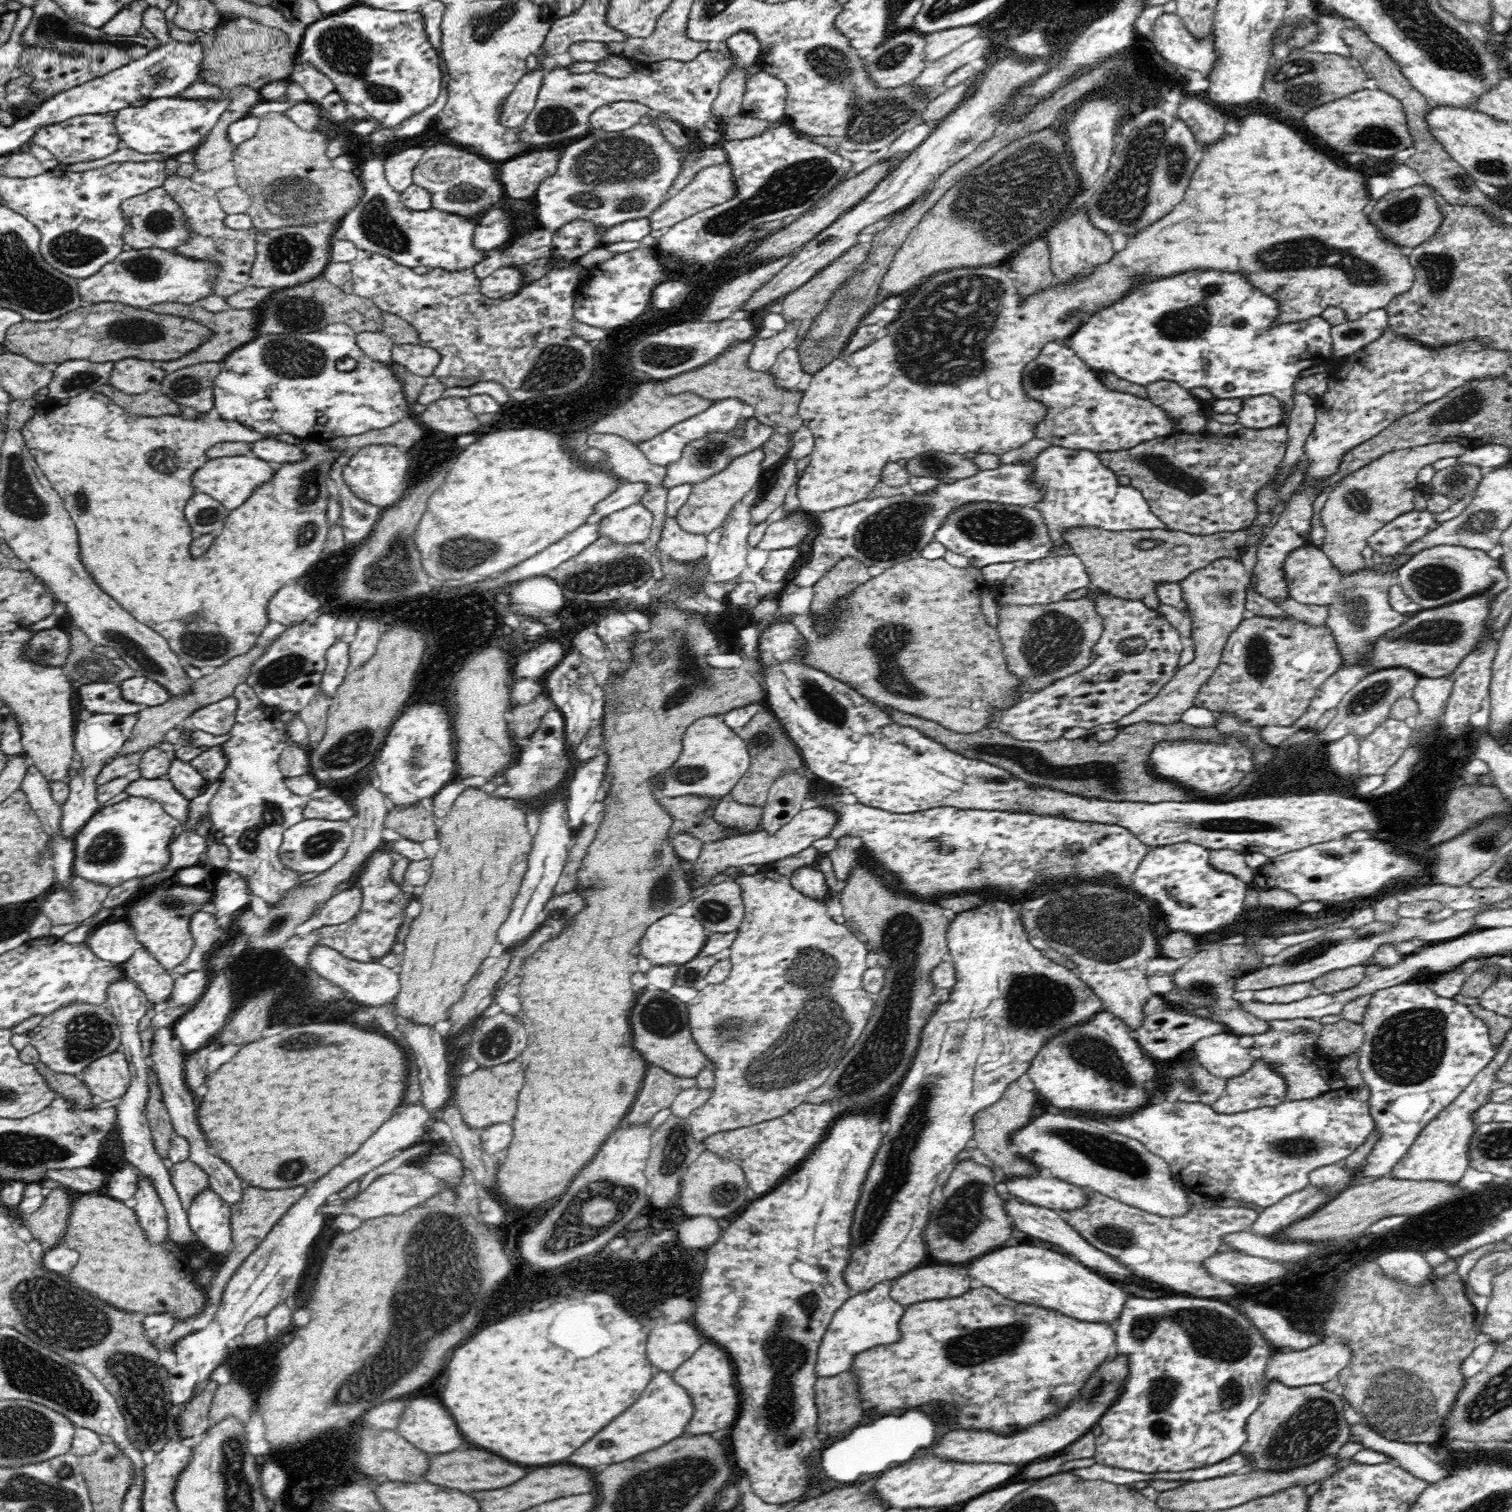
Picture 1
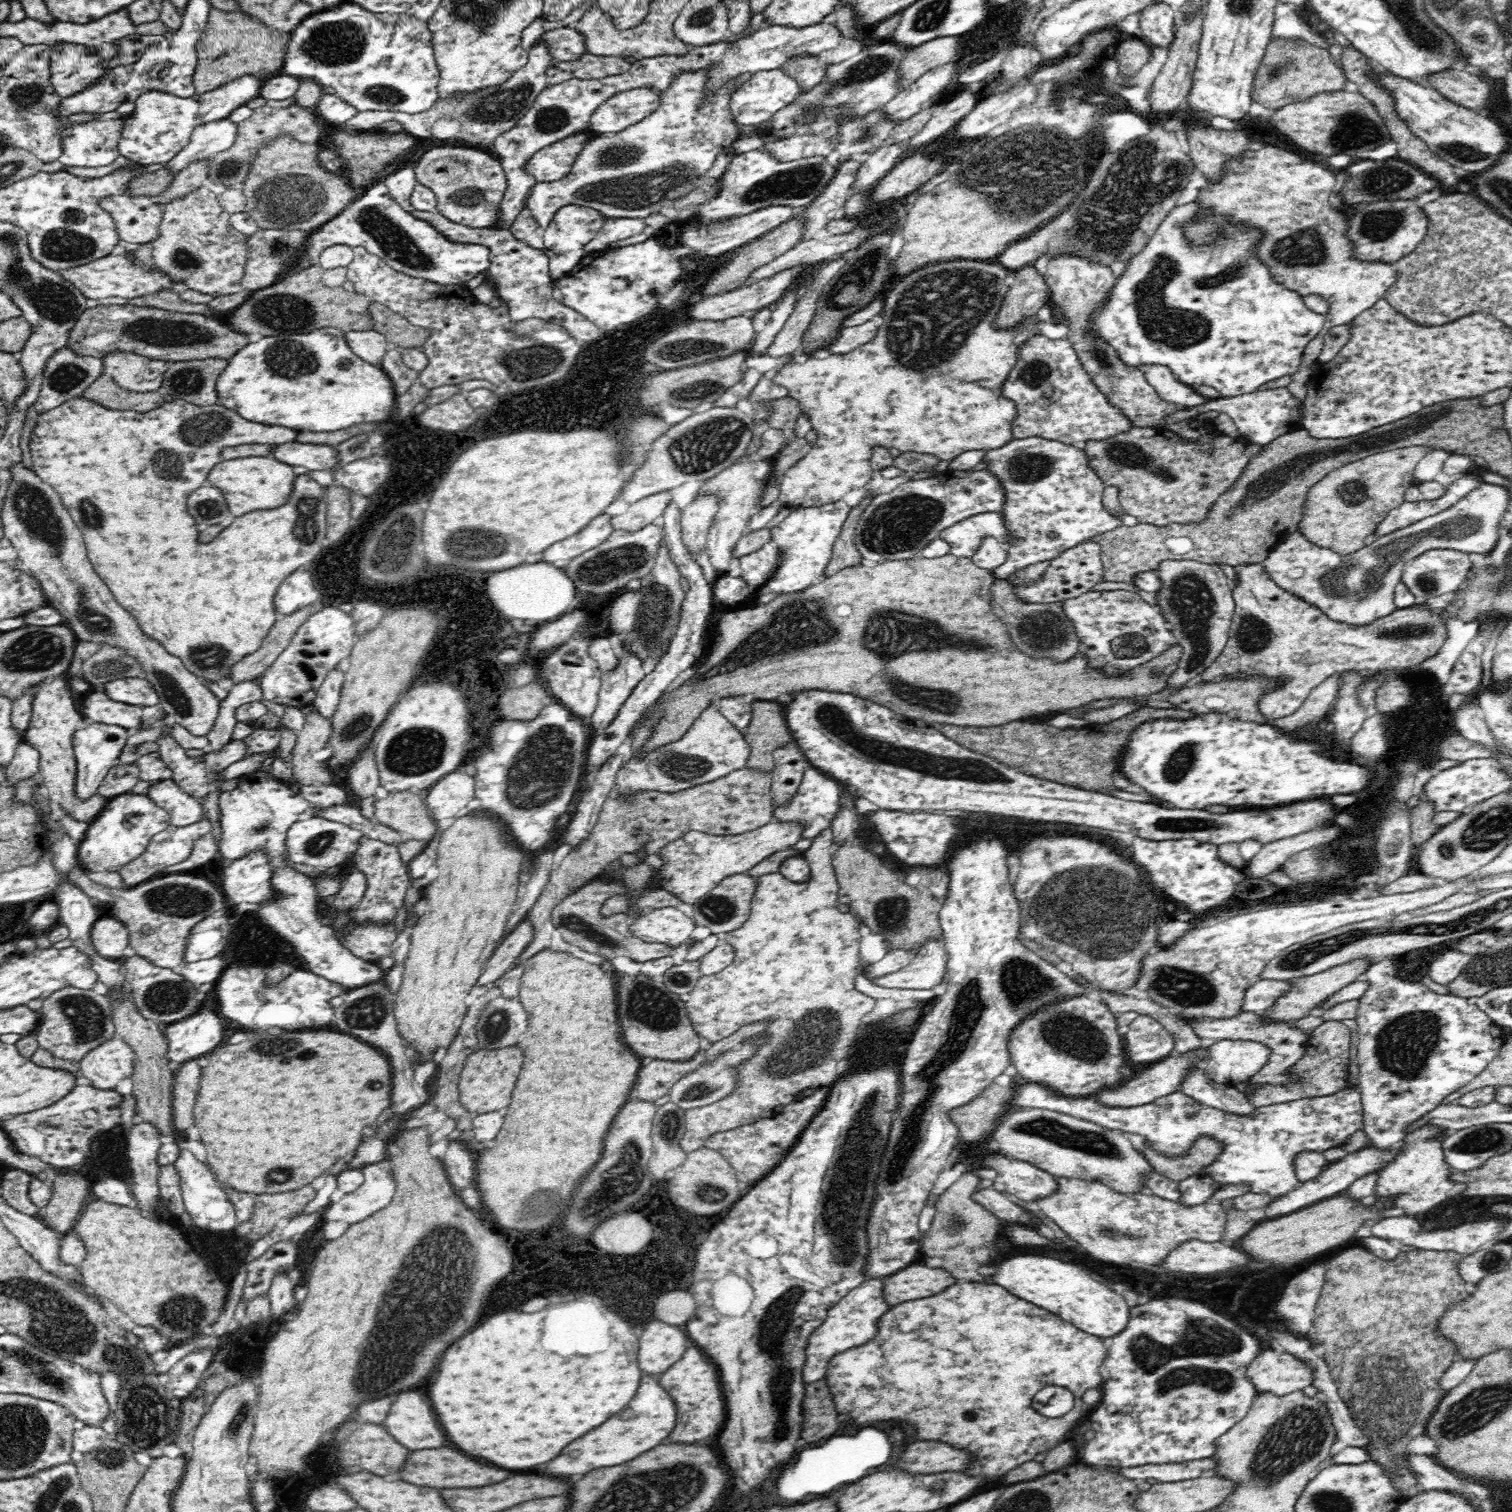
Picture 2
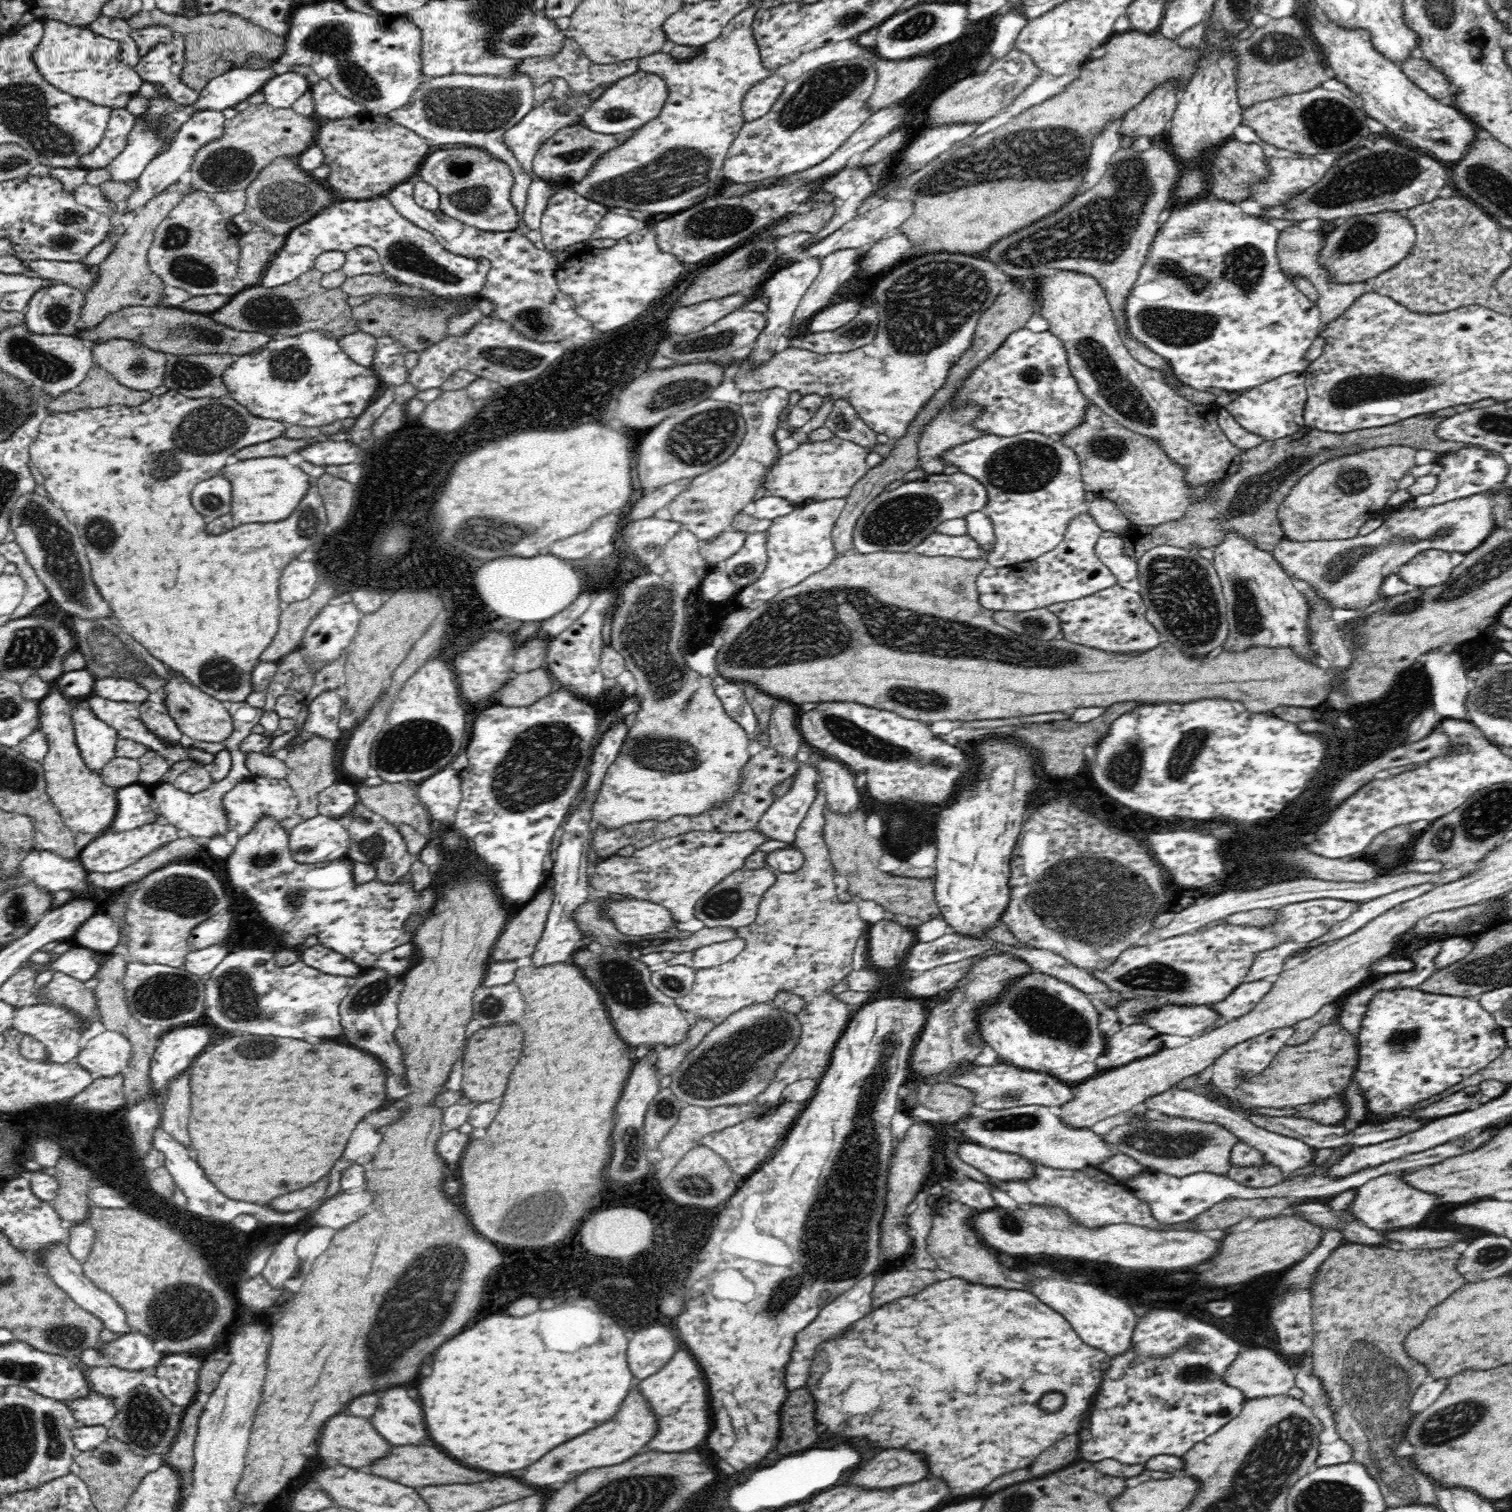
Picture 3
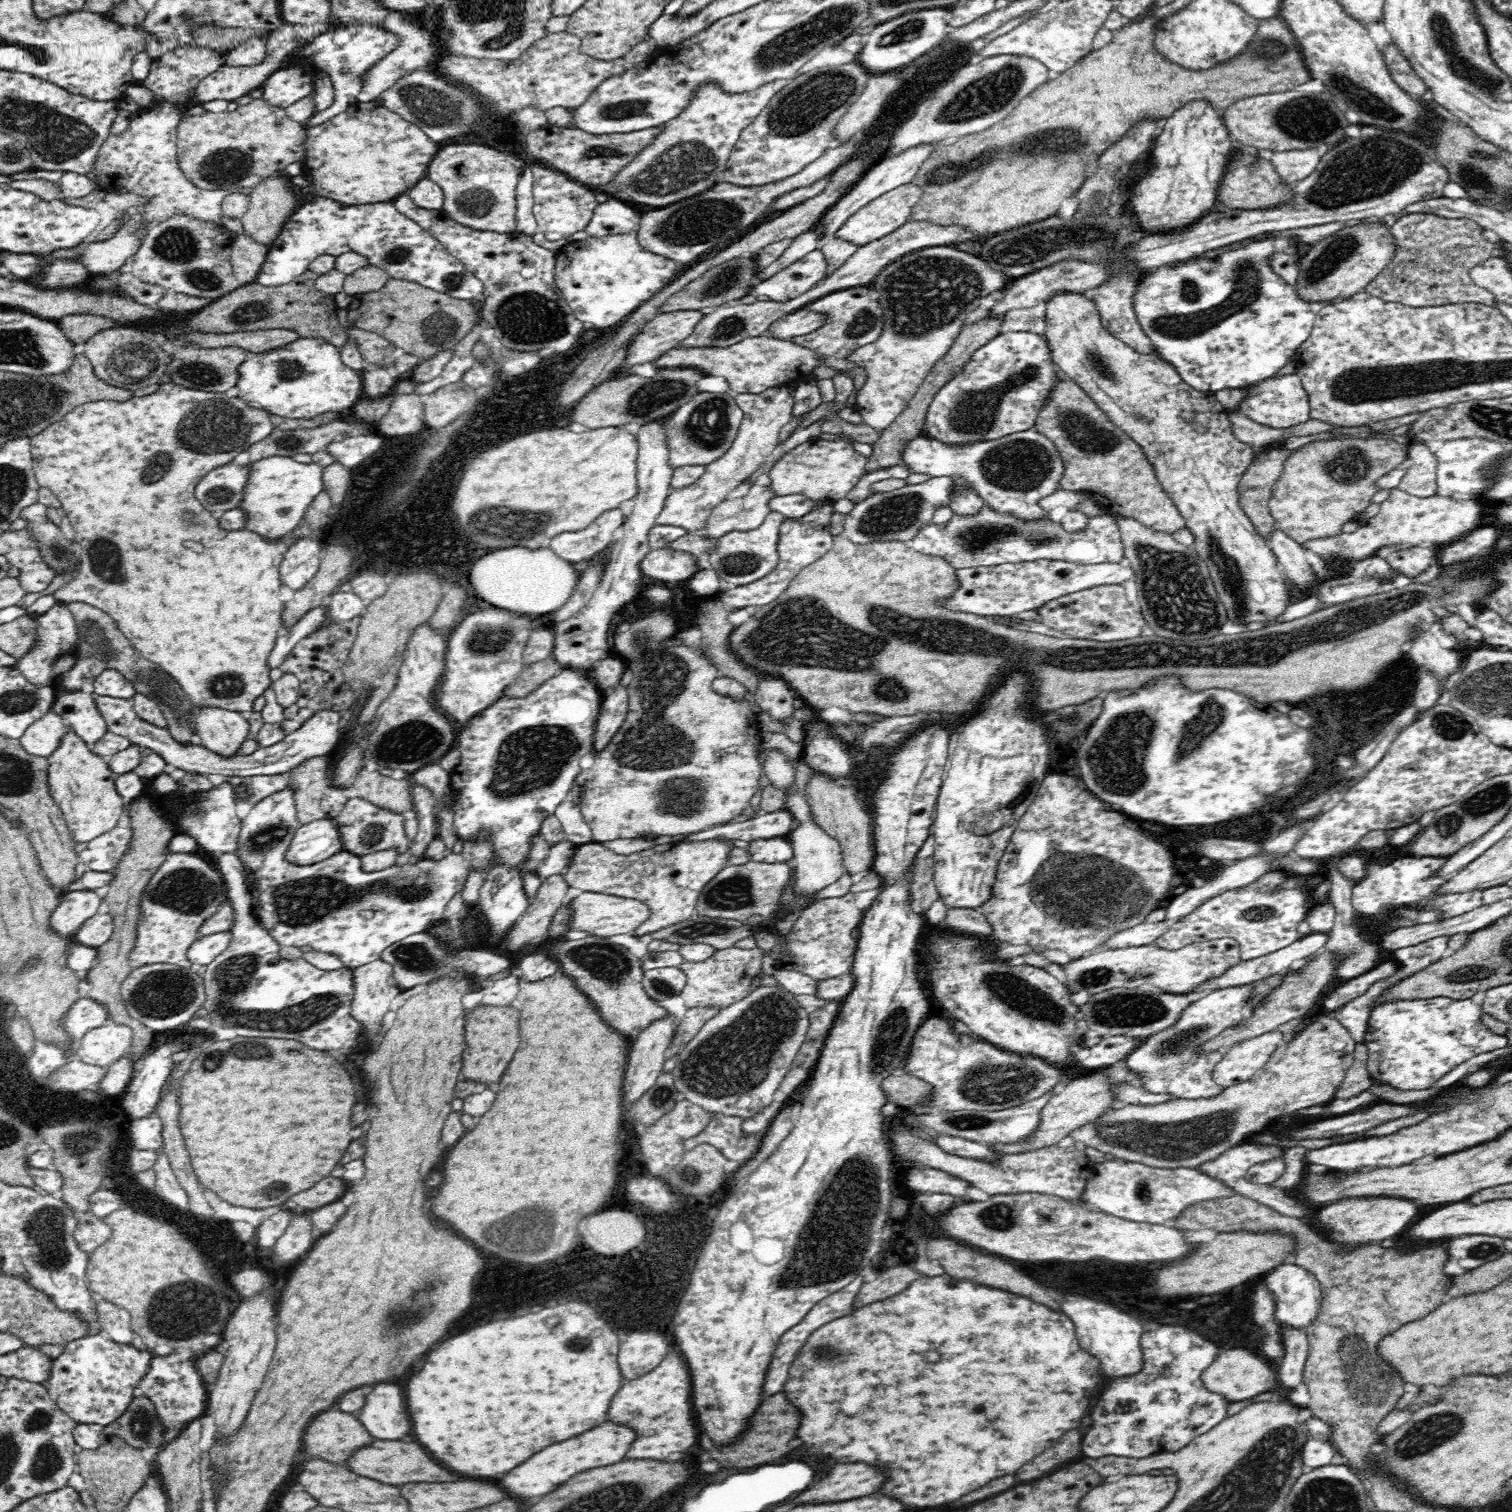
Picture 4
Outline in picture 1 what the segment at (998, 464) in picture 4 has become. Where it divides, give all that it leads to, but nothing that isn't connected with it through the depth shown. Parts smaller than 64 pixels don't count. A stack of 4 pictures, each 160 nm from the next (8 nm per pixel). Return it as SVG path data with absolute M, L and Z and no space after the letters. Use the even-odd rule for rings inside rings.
M1052 445L1044 450L1036 460L1030 463L1036 466L1036 483L1042 484L1046 496L1038 502L1033 511L1038 509L1044 515L1050 537L1055 544L1065 544L1061 533L1073 527L1096 527L1106 531L1130 530L1168 530L1159 516L1151 510L1148 501L1144 499L1138 489L1132 487L1127 481L1119 478L1112 469L1102 465L1098 453L1091 450L1077 451L1076 449L1062 448Z

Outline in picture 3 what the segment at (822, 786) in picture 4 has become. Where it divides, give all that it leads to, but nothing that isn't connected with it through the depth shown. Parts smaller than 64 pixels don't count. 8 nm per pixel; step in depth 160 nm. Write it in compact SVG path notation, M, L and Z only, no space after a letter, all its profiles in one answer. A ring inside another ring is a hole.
M824 809L825 825L823 828L823 837L829 850L829 857L833 868L844 876L848 881L848 892L862 900L873 900L877 905L882 906L883 910L894 914L894 916L906 916L906 918L918 918L920 922L925 923L929 920L941 916L940 909L935 901L935 886L930 879L914 879L894 875L890 872L882 872L878 869L880 858L882 858L882 847L876 839L872 838L866 831L866 815L864 812L856 809L849 813L838 815L828 809Z

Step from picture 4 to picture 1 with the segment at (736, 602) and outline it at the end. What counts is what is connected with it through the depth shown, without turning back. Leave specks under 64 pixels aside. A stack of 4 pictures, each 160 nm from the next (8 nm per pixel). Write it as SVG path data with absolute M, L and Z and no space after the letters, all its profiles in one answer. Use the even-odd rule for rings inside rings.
M1030 463L1004 464L1002 468L982 471L953 484L940 483L936 492L928 496L863 499L850 506L811 514L812 524L816 525L816 538L812 542L808 563L796 570L791 583L813 587L844 557L856 559L866 567L876 565L884 570L918 558L921 550L934 541L944 518L967 503L986 501L1032 509L1046 496L1042 484L1036 483L1036 470L1036 466Z

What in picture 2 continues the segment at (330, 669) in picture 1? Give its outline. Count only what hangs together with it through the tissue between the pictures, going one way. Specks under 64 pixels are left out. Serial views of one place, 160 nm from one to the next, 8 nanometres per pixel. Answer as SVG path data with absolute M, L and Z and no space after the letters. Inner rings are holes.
M338 666L330 670L322 684L318 687L316 698L312 702L312 707L326 718L332 718L340 702L341 690L345 681L345 673Z

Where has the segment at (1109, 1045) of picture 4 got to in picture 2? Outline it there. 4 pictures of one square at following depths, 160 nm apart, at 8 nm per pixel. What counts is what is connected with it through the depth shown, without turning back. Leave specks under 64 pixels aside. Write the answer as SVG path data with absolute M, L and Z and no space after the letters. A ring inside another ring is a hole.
M1138 1016L1125 1034L1125 1049L1130 1062L1154 1063L1173 1053L1175 1040L1164 1025L1150 1016Z

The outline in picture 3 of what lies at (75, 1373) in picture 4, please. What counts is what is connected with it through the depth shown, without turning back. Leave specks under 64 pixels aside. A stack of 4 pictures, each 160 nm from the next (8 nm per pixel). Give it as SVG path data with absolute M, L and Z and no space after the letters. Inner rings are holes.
M143 1332L126 1333L116 1341L104 1344L102 1353L96 1353L94 1349L86 1349L77 1360L81 1371L88 1366L112 1365L126 1370L146 1370L157 1368L163 1359L164 1353L154 1349L154 1342ZM91 1389L88 1398L72 1399L65 1403L72 1410L74 1419L88 1426L104 1425L105 1422L111 1422L116 1414L114 1401L98 1395L94 1389Z

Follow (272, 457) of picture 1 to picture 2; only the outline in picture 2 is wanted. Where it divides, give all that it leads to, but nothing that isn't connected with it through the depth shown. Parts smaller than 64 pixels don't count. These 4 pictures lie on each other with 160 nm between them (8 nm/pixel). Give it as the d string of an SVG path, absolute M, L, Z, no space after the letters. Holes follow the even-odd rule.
M297 440L289 443L278 443L272 445L270 456L288 466L302 466L309 471L334 469L338 463L335 447L322 444L304 444Z

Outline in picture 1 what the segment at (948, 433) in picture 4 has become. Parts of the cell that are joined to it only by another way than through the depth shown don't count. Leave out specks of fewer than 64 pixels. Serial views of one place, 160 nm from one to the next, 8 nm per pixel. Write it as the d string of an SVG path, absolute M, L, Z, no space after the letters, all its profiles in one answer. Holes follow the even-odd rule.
M1049 342L1022 373L1028 396L1047 406L1047 417L1035 428L1035 436L1057 447L1118 452L1141 442L1169 435L1174 419L1148 398L1110 390L1080 357L1065 344ZM1271 394L1247 397L1237 417L1242 426L1258 430L1274 424L1283 424L1286 421L1280 401Z

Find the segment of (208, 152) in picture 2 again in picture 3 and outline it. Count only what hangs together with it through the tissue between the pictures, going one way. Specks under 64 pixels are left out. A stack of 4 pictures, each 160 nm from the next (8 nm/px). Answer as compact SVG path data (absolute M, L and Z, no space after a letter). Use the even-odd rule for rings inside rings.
M198 112L190 122L182 126L182 130L176 135L172 144L166 151L160 153L154 160L151 160L142 174L137 178L139 189L130 195L130 198L123 203L134 215L141 207L162 190L171 187L172 184L180 180L180 175L191 170L195 154L206 144L220 137L223 137L224 122L226 122L223 112Z

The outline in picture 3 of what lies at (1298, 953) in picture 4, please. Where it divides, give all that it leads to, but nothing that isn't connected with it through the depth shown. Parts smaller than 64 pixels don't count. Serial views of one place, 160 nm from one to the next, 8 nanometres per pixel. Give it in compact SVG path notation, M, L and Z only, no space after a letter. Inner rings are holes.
M1432 883L1421 884L1407 889L1402 889L1386 896L1368 901L1360 905L1353 915L1342 922L1337 922L1330 927L1330 932L1327 932L1320 939L1306 944L1307 946L1324 945L1329 941L1340 941L1342 937L1348 936L1356 932L1360 927L1363 927L1368 921L1385 913L1388 909L1394 908L1397 904L1418 898L1428 891L1432 891L1434 886Z

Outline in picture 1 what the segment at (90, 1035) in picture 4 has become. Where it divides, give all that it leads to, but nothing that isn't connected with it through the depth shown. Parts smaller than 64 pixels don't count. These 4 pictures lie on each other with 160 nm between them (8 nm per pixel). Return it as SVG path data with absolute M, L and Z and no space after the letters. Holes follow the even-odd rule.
M121 1050L93 1060L78 1075L96 1102L122 1098L131 1082L129 1064Z

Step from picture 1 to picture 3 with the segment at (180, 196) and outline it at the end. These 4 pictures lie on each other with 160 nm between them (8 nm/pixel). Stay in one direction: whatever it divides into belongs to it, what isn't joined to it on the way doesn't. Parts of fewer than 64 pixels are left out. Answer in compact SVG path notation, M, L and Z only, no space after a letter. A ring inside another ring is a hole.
M193 189L156 227L154 240L147 254L150 270L157 274L166 286L183 288L191 296L208 296L211 294L233 296L247 288L238 276L240 262L238 236L239 234L235 230L230 217L228 218L228 215L221 212L212 195L205 190Z

